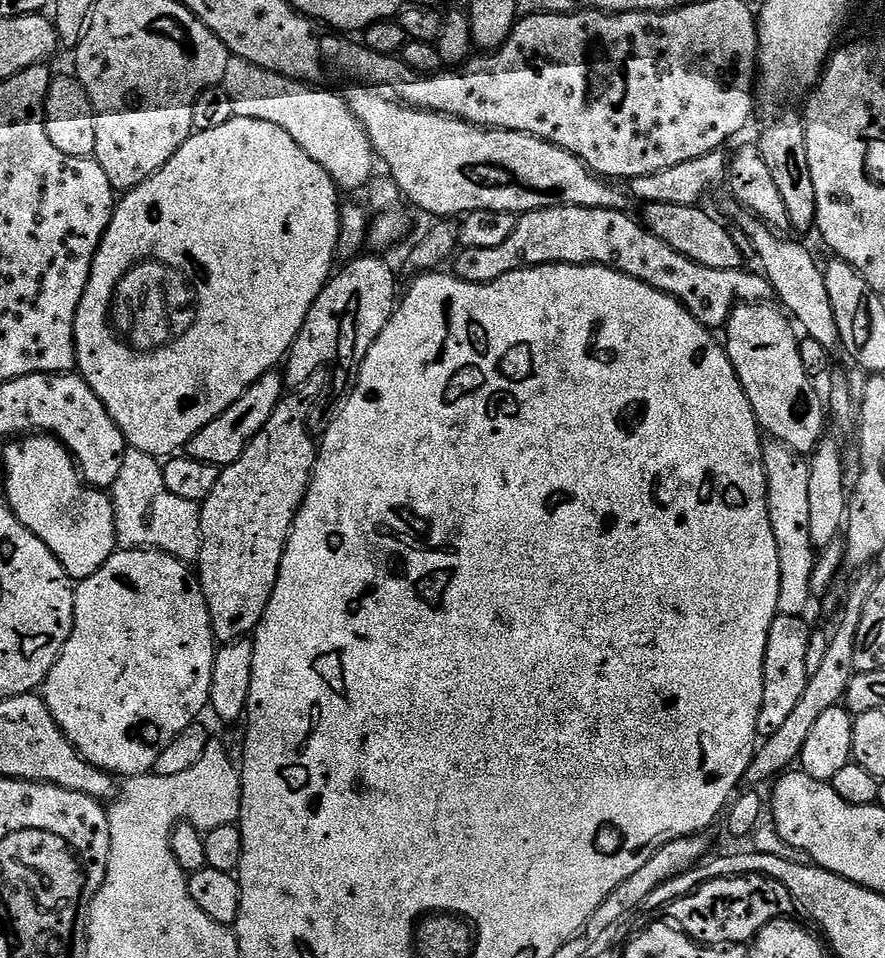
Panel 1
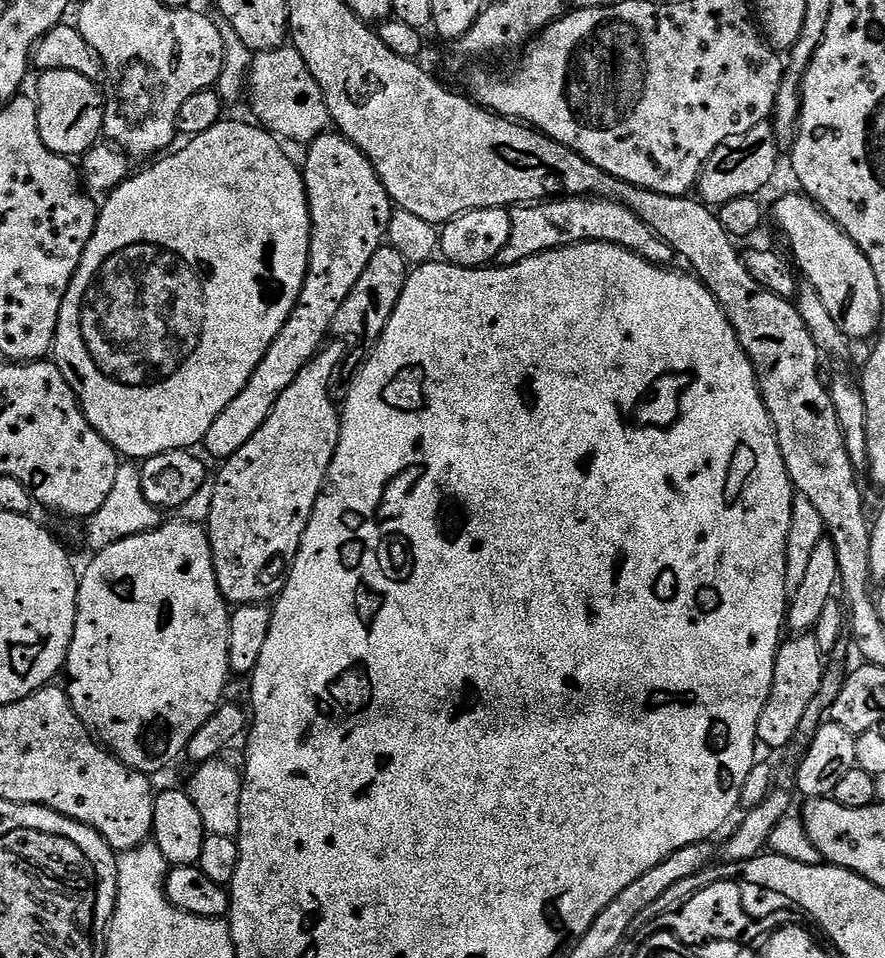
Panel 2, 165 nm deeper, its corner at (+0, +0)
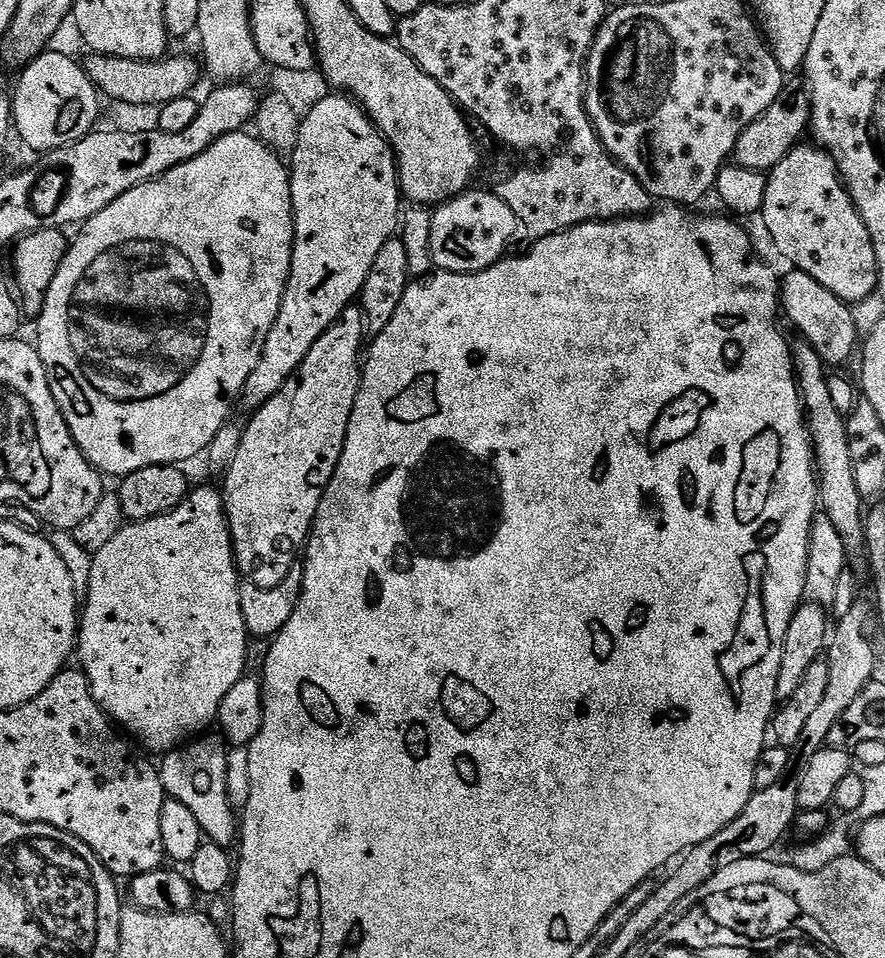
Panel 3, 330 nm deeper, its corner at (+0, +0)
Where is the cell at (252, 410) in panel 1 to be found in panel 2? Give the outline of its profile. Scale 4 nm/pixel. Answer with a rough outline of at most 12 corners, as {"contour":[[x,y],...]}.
{"contour":[[335,130],[307,145],[306,282],[242,394],[214,418],[217,462],[258,434],[325,347],[386,244],[394,205]]}

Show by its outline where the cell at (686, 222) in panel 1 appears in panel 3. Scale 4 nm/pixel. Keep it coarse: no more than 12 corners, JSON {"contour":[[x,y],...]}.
{"contour":[[810,274],[782,280],[782,312],[825,365],[858,352],[848,301]]}

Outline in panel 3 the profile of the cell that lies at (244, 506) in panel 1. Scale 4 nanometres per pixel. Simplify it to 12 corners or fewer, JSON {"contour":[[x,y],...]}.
{"contour":[[342,310],[251,413],[223,473],[236,566],[282,582],[305,551],[360,389]]}

